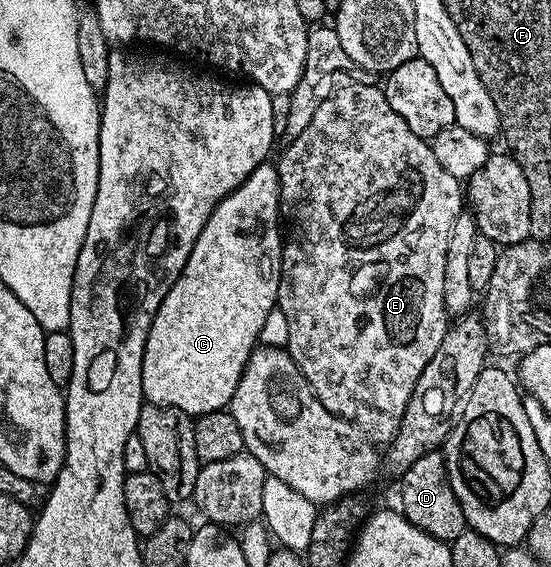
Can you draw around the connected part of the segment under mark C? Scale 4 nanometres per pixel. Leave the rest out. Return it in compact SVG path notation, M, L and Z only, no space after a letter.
M273 163L262 164L240 185L232 190L212 210L200 238L196 238L196 246L192 246L192 254L184 266L182 276L176 278L172 290L160 302L160 310L156 310L156 318L148 330L148 338L144 346L144 358L142 359L142 394L145 403L168 406L176 410L184 410L192 418L197 418L209 412L221 412L227 407L236 394L236 386L242 377L244 366L248 358L253 354L256 345L259 343L259 336L264 327L264 320L268 317L278 302L278 287L280 286L280 274L282 273L282 245L284 243L284 232L280 227L280 197L282 195L282 184L278 181L278 169Z

